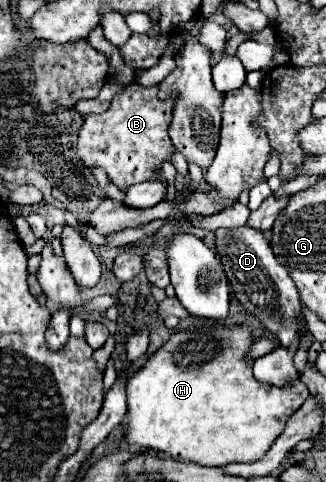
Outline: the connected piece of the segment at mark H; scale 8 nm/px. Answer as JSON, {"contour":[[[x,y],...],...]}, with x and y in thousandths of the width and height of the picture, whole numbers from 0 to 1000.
{"contour":[[[607,660],[607,676],[534,689],[528,701],[393,788],[387,917],[417,929],[521,942],[540,954],[583,954],[613,967],[693,967],[712,959],[798,954],[951,813],[920,788],[865,805],[791,793],[773,776],[773,751],[755,751],[773,710],[779,697],[761,676],[693,676],[669,664],[626,660]]]}

